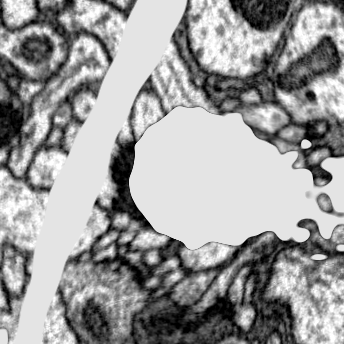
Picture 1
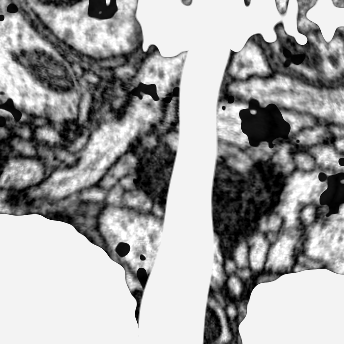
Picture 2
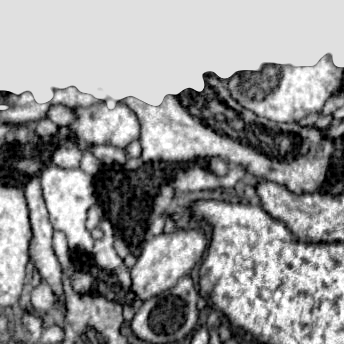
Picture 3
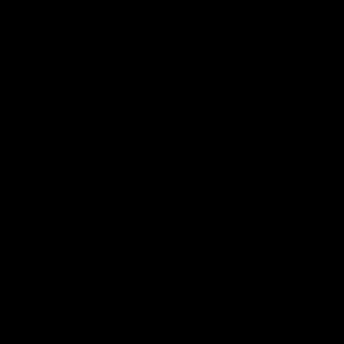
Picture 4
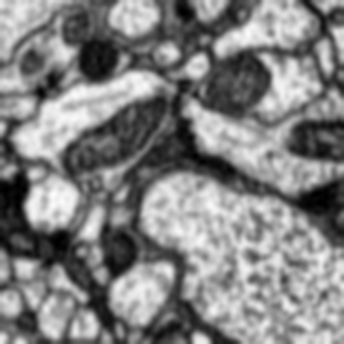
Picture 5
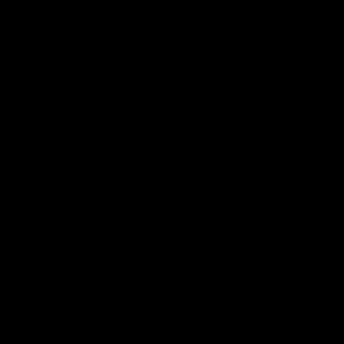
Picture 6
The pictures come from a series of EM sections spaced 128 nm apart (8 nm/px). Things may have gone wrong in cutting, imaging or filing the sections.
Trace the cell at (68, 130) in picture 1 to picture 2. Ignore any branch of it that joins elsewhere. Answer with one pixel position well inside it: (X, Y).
(304, 162)

